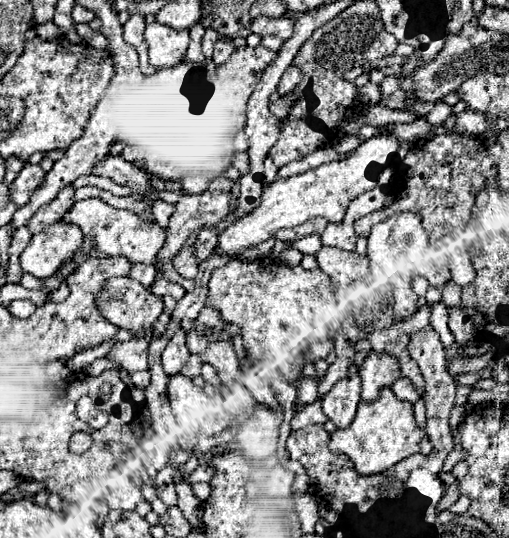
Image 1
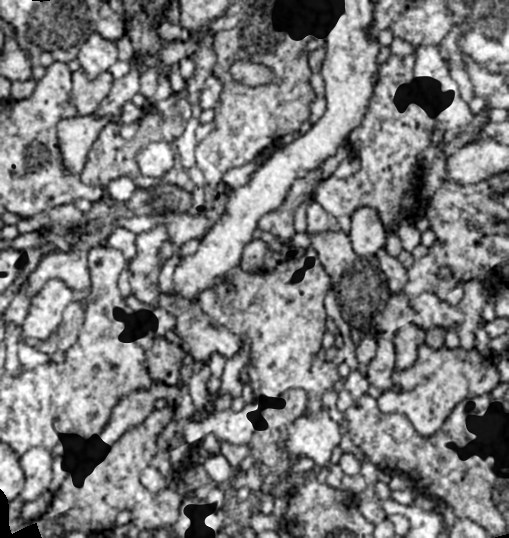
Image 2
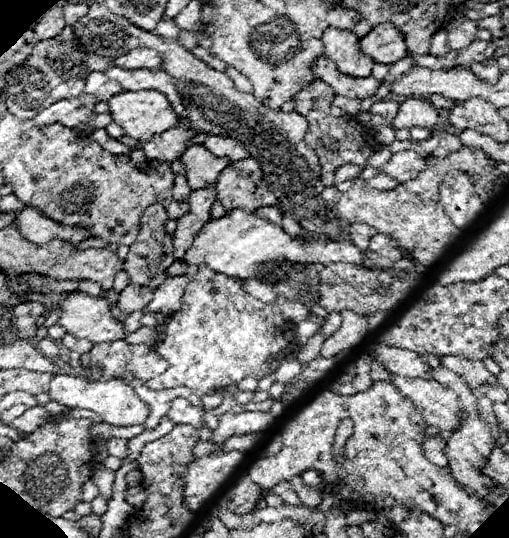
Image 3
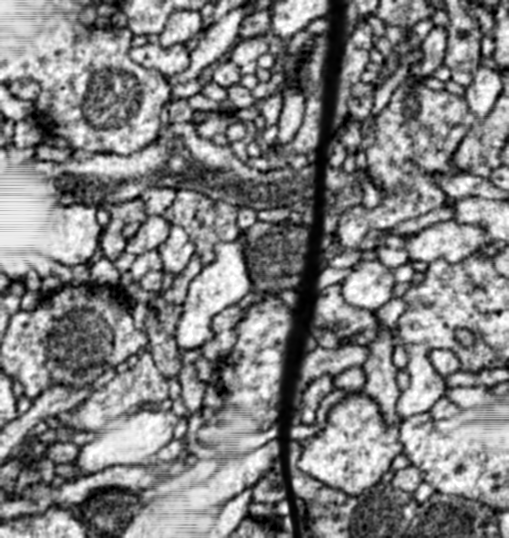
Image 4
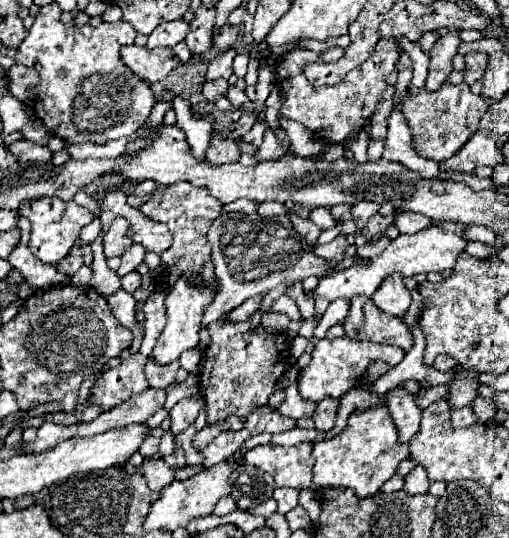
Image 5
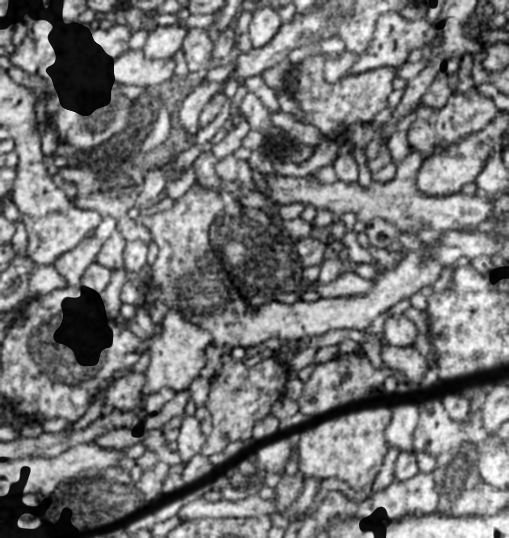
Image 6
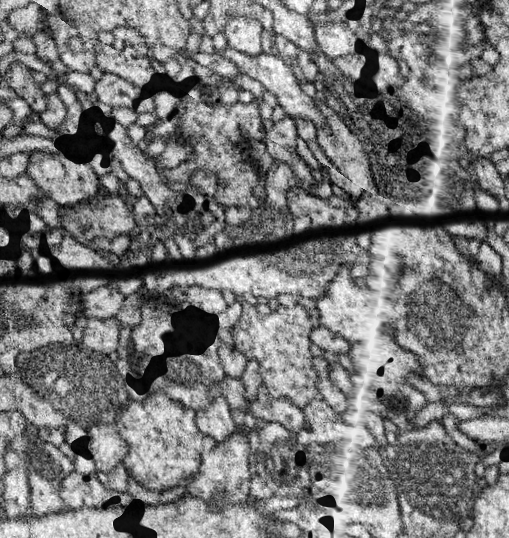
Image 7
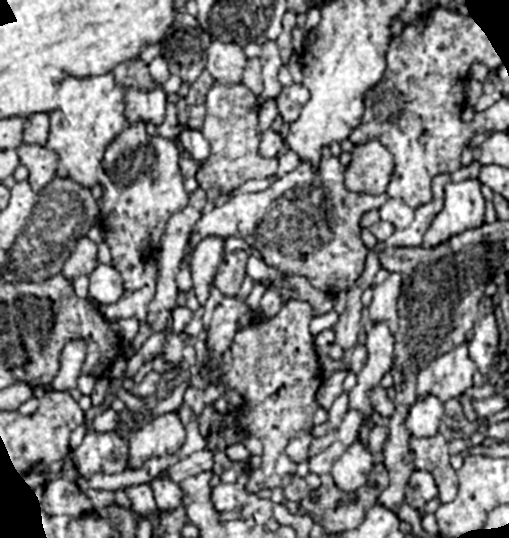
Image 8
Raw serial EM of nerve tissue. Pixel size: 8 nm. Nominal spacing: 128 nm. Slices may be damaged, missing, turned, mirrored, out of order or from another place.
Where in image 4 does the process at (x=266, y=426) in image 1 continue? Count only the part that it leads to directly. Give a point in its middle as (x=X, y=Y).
(x=239, y=473)

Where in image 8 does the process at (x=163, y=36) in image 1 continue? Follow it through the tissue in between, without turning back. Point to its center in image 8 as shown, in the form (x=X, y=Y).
(x=448, y=375)

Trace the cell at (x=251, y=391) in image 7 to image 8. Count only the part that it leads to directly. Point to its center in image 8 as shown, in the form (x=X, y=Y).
(x=195, y=146)

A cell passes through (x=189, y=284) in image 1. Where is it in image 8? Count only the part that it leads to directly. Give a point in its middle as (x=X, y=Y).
(x=394, y=210)

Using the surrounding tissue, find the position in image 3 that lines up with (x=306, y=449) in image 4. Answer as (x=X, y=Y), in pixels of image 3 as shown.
(x=191, y=458)

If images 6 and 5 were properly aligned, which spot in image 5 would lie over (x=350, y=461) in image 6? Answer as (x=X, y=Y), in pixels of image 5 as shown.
(x=354, y=472)

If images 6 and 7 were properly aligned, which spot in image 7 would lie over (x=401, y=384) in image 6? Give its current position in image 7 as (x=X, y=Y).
(x=113, y=343)

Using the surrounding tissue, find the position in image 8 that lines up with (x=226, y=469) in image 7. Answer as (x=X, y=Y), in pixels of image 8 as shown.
(x=125, y=72)

